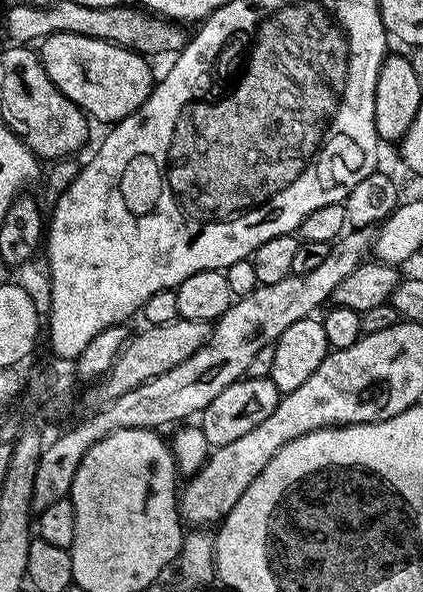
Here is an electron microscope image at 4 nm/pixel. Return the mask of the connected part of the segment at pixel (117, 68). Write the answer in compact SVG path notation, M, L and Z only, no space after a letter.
M56 33L40 43L42 67L52 85L68 97L91 120L113 125L128 117L154 90L156 75L150 72L147 56L96 37L80 37L80 33Z

